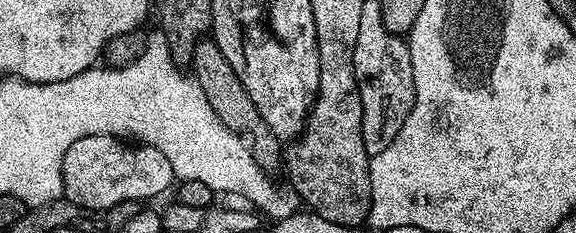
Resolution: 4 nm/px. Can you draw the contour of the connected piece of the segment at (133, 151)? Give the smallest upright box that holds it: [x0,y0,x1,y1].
[58,135,174,213]

